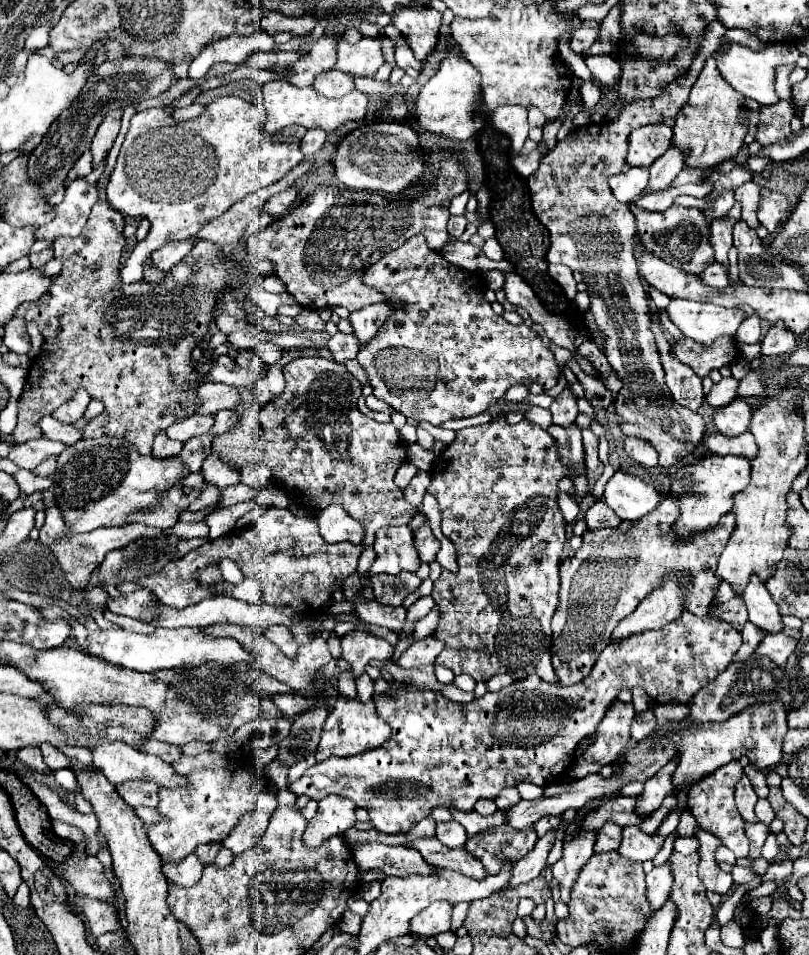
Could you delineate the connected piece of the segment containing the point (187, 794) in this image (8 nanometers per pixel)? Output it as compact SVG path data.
M230 761L227 769L219 771L191 773L187 779L187 787L159 791L161 801L157 811L163 813L167 821L151 825L147 831L153 849L167 861L181 861L201 843L223 843L241 815L253 809L255 793L259 791L259 787L255 787L255 775L240 761Z

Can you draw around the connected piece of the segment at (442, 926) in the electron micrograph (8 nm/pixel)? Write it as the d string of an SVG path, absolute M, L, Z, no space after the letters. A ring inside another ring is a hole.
M435 901L423 913L419 913L411 921L411 933L423 935L423 937L433 937L443 931L451 929L451 903L449 901Z

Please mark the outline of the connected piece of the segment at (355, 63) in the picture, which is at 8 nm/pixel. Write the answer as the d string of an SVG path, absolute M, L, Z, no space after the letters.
M365 37L355 45L345 41L339 43L339 57L335 69L357 77L371 77L381 65L383 65L381 39Z

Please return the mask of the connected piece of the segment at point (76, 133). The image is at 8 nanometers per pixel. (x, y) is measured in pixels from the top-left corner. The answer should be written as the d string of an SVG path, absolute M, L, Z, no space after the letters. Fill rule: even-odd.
M125 57L101 63L97 67L97 73L83 87L79 101L75 101L75 105L71 105L67 113L61 113L61 117L53 121L49 133L29 155L29 177L43 187L45 199L51 205L59 205L63 201L65 177L69 169L89 149L99 123L111 109L137 105L139 101L157 97L159 93L165 93L175 81L177 77L173 75L173 63L159 61L157 57Z

